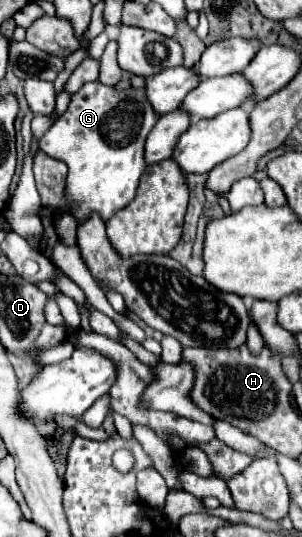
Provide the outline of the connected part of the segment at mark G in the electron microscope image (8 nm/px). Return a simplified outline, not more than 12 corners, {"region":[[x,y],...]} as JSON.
{"region":[[92,81],[38,141],[78,223],[134,199],[158,113]]}

